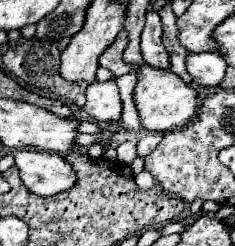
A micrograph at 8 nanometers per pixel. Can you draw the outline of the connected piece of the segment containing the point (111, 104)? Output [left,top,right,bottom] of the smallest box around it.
[84,78,122,120]

